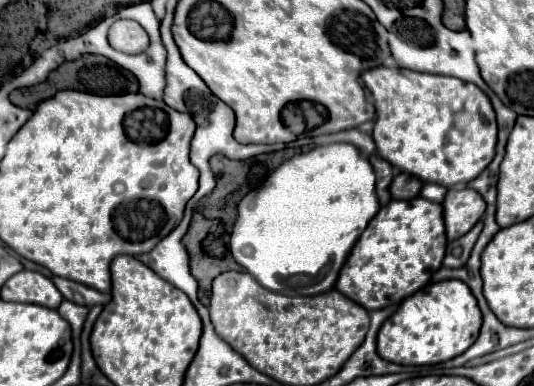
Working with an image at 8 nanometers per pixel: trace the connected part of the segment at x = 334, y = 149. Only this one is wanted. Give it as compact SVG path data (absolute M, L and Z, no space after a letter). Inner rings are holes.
M329 143L289 159L275 169L259 189L241 199L229 249L235 261L265 289L281 293L285 291L283 283L277 281L271 267L267 271L267 251L273 265L281 271L319 275L319 269L327 263L327 253L321 251L323 245L319 243L329 243L331 261L325 277L315 285L297 289L297 295L319 295L333 289L337 271L375 211L379 211L379 201L375 195L375 173L371 163L361 159L359 149L349 143ZM317 235L323 241L317 241Z

